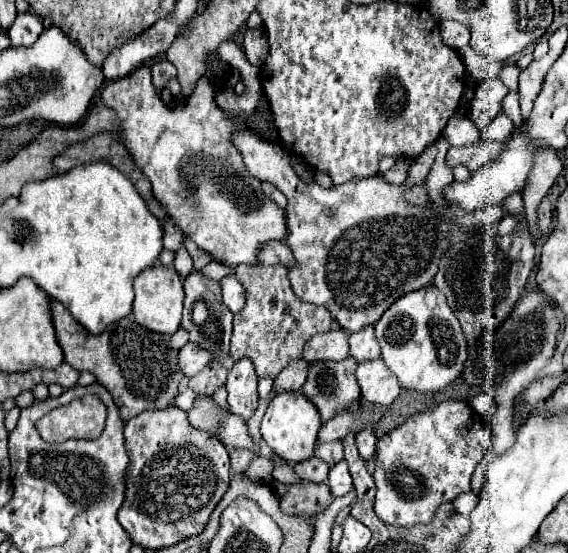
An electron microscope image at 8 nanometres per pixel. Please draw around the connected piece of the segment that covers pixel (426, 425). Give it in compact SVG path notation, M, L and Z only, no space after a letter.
M446 401L428 413L418 413L378 441L376 459L376 515L394 527L428 523L442 503L470 491L474 469L484 449L474 439L474 413L468 403Z

